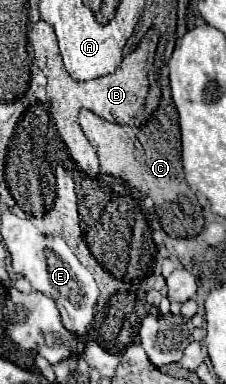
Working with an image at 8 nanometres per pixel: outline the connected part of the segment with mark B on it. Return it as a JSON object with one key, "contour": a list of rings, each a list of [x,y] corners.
{"contour":[[[45,21],[35,23],[35,27],[33,27],[31,35],[29,35],[29,41],[33,45],[37,65],[47,75],[47,95],[49,95],[49,103],[51,103],[51,115],[55,119],[57,131],[59,131],[61,139],[65,141],[71,157],[77,161],[77,165],[87,175],[97,175],[99,173],[99,159],[97,159],[97,153],[93,151],[93,145],[85,139],[81,127],[77,125],[79,109],[83,109],[83,107],[91,109],[95,115],[105,117],[111,123],[131,123],[135,119],[135,113],[145,105],[145,97],[147,97],[149,88],[148,67],[153,59],[153,57],[150,57],[155,55],[158,40],[159,38],[155,32],[149,30],[141,39],[139,47],[121,61],[121,65],[119,65],[119,69],[115,73],[81,83],[81,81],[75,81],[65,71],[59,49],[57,49],[57,39],[55,39],[53,27],[49,23],[45,23]]]}

